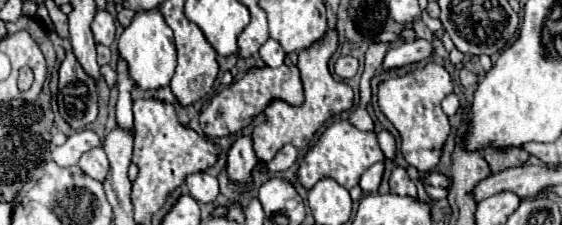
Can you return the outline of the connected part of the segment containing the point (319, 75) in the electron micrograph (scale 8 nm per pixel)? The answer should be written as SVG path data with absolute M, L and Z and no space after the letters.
M330 30L324 38L324 44L312 44L310 48L302 50L298 54L298 70L304 84L304 102L300 106L292 106L280 98L270 100L270 104L264 110L266 120L254 128L254 152L260 162L270 162L274 156L282 150L284 144L294 144L296 148L308 148L312 136L330 120L336 116L336 102L338 102L338 114L344 110L352 110L354 106L354 92L348 84L336 82L332 74L328 72L328 60L334 54L338 44L336 30Z

